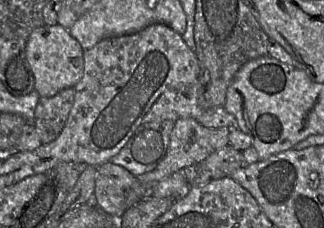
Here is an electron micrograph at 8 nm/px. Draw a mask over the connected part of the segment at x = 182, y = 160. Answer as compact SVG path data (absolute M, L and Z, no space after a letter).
M192 118L178 119L170 134L170 143L165 157L154 170L137 176L138 184L150 195L151 188L156 183L175 172L181 172L184 168L203 161L213 152L229 145L230 129L228 127L207 128Z

